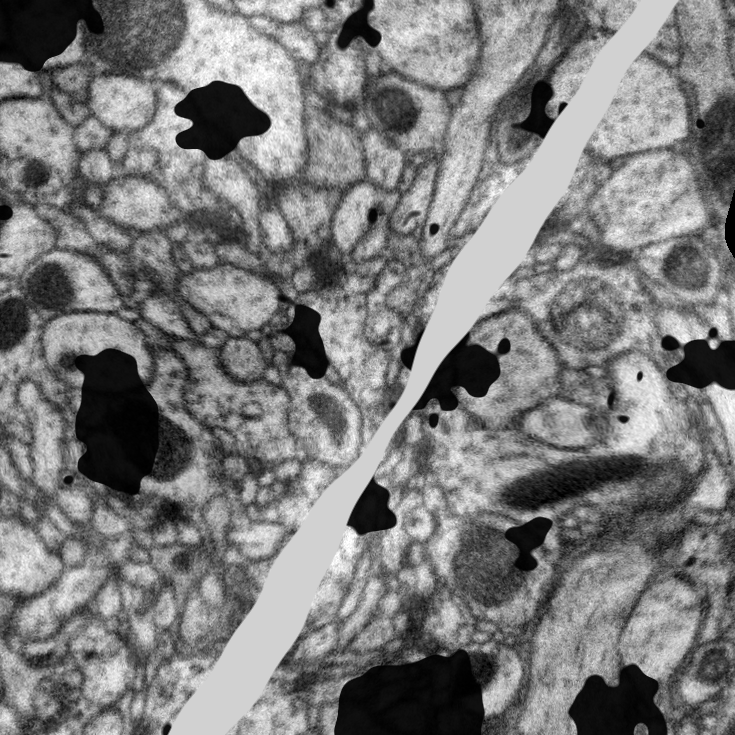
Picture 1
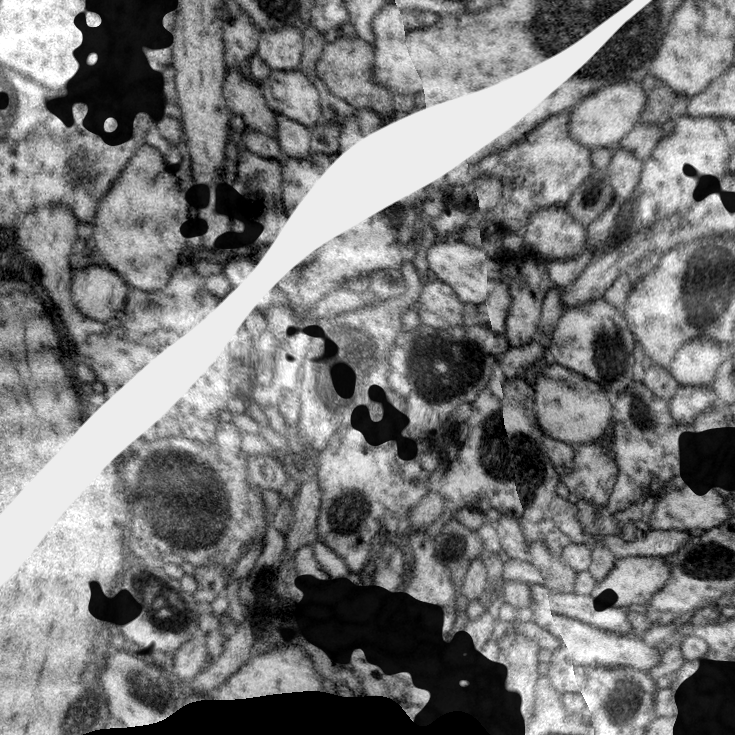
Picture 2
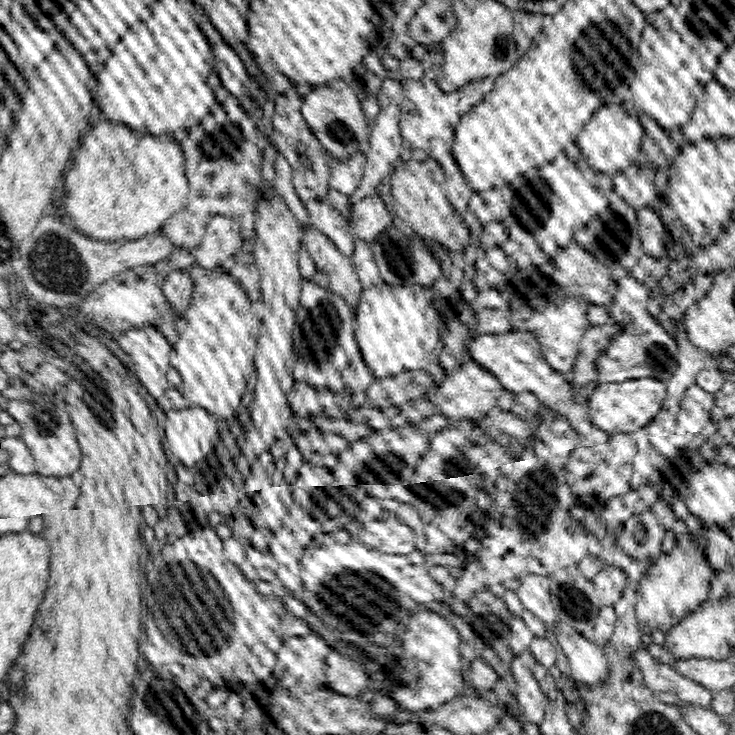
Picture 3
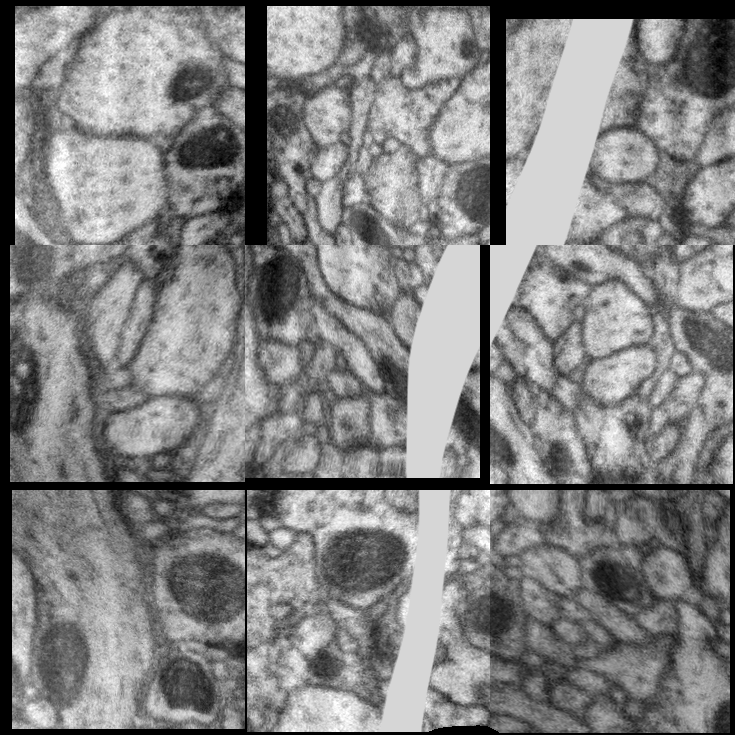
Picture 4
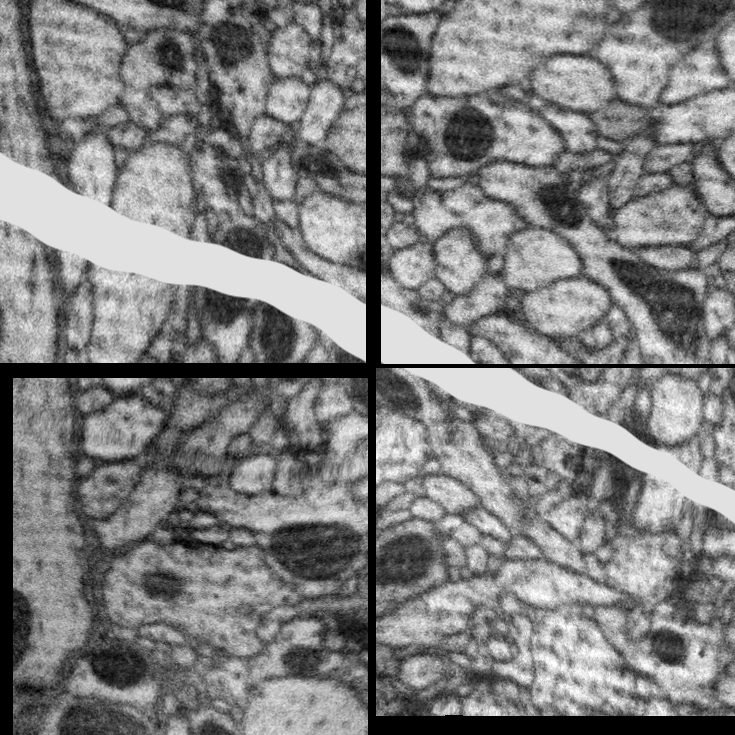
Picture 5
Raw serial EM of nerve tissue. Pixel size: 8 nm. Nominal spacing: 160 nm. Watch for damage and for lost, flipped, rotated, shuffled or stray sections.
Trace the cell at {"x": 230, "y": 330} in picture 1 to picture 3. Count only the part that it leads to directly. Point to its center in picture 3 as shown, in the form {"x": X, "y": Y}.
{"x": 514, "y": 357}

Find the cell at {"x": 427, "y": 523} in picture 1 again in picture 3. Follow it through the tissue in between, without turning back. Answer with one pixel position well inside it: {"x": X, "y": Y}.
{"x": 258, "y": 566}

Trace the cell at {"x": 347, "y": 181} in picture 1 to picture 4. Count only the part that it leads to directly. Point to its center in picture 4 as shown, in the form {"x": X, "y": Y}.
{"x": 391, "y": 184}

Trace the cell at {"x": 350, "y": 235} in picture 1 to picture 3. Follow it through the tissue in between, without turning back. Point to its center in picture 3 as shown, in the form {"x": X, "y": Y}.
{"x": 366, "y": 219}

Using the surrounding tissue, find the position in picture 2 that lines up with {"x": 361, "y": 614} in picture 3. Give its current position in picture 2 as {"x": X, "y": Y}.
{"x": 344, "y": 519}

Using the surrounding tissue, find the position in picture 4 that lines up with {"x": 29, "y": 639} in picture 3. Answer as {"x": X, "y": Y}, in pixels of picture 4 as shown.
{"x": 53, "y": 641}

